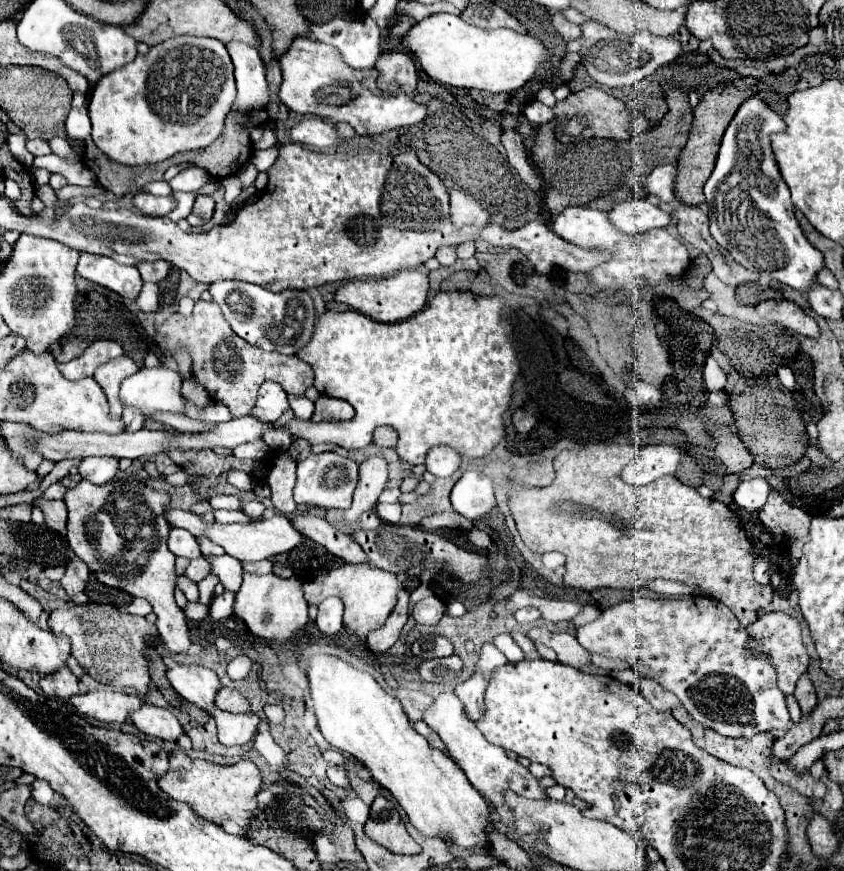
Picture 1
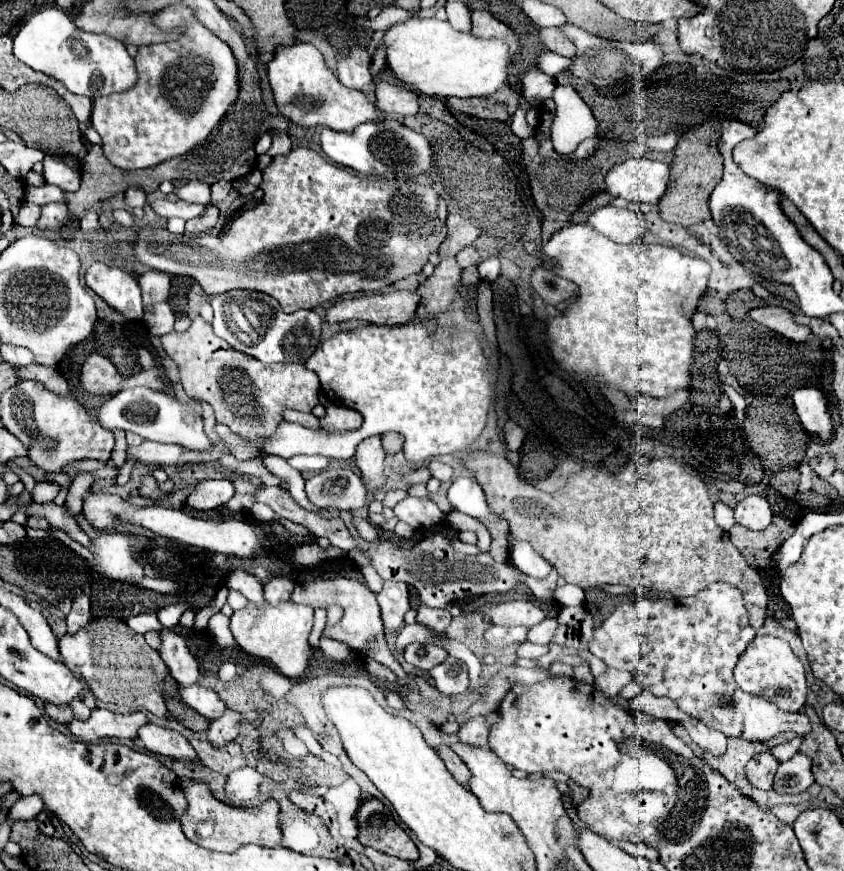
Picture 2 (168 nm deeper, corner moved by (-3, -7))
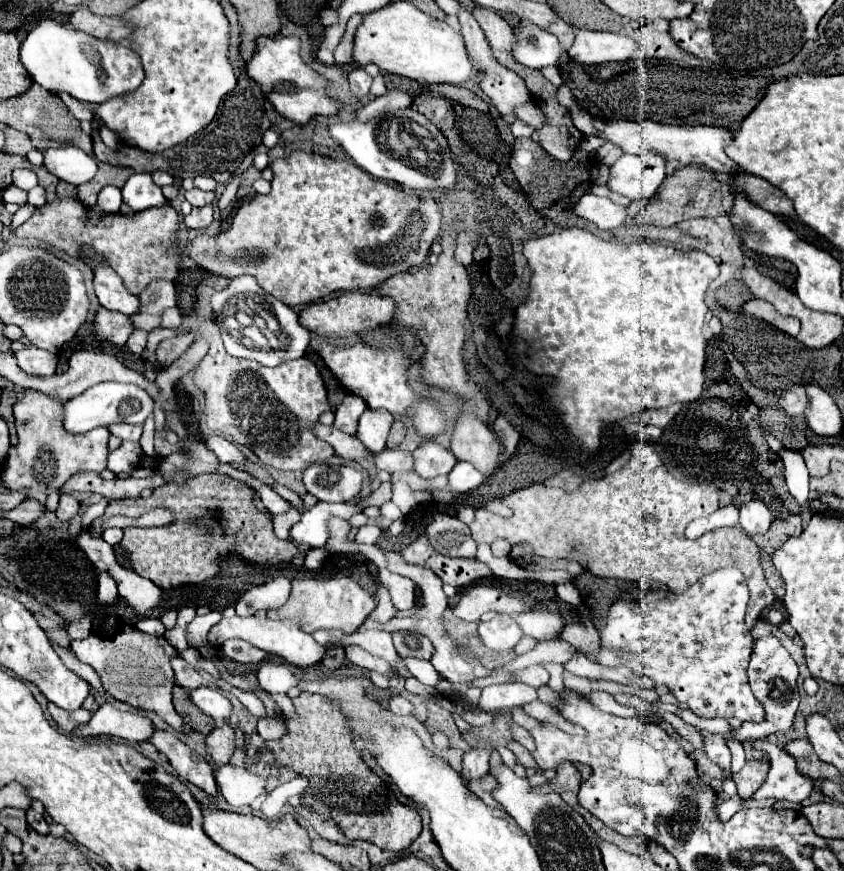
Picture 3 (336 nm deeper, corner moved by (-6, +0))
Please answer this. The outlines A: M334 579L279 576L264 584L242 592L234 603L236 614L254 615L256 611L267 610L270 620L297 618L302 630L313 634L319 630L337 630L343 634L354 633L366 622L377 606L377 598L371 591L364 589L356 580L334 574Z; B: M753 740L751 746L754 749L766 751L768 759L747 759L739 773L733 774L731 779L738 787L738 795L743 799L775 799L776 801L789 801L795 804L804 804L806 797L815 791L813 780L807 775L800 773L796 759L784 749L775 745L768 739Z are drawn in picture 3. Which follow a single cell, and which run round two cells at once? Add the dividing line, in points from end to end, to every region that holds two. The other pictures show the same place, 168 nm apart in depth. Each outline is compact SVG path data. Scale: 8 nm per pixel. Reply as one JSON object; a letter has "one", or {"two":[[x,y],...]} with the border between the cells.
{"A":{"two":[[292,579],[289,596],[285,601],[279,607],[267,610]]},"B":{"two":[[770,760],[765,780],[751,795],[751,798]]}}

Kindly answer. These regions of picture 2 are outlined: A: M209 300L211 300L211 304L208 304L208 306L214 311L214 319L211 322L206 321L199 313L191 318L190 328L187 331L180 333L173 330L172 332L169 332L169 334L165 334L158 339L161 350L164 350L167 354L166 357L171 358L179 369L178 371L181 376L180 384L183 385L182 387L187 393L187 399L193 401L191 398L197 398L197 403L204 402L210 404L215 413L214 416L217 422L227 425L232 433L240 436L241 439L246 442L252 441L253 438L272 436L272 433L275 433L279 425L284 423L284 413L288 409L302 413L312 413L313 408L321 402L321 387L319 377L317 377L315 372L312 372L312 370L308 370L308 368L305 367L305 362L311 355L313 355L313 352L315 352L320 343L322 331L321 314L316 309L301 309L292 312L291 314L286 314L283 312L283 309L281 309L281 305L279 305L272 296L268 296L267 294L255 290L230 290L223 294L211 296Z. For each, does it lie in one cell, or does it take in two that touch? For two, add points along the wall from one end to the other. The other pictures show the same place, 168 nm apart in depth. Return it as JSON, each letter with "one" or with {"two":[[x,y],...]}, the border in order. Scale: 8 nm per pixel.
{"A":{"two":[[211,322],[212,329],[232,347],[260,361],[268,364],[304,363]]}}

